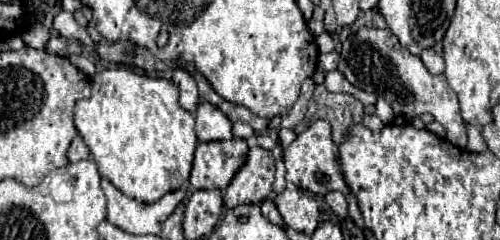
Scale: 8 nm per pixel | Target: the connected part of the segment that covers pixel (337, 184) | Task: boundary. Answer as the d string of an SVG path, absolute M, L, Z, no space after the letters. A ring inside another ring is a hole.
M317 120L305 132L301 132L283 150L283 158L285 158L285 168L287 168L285 180L293 182L301 190L325 196L327 192L333 192L333 190L343 192L347 188L343 172L341 172L341 166L337 164L335 144L331 140L331 124L327 124L327 120Z

